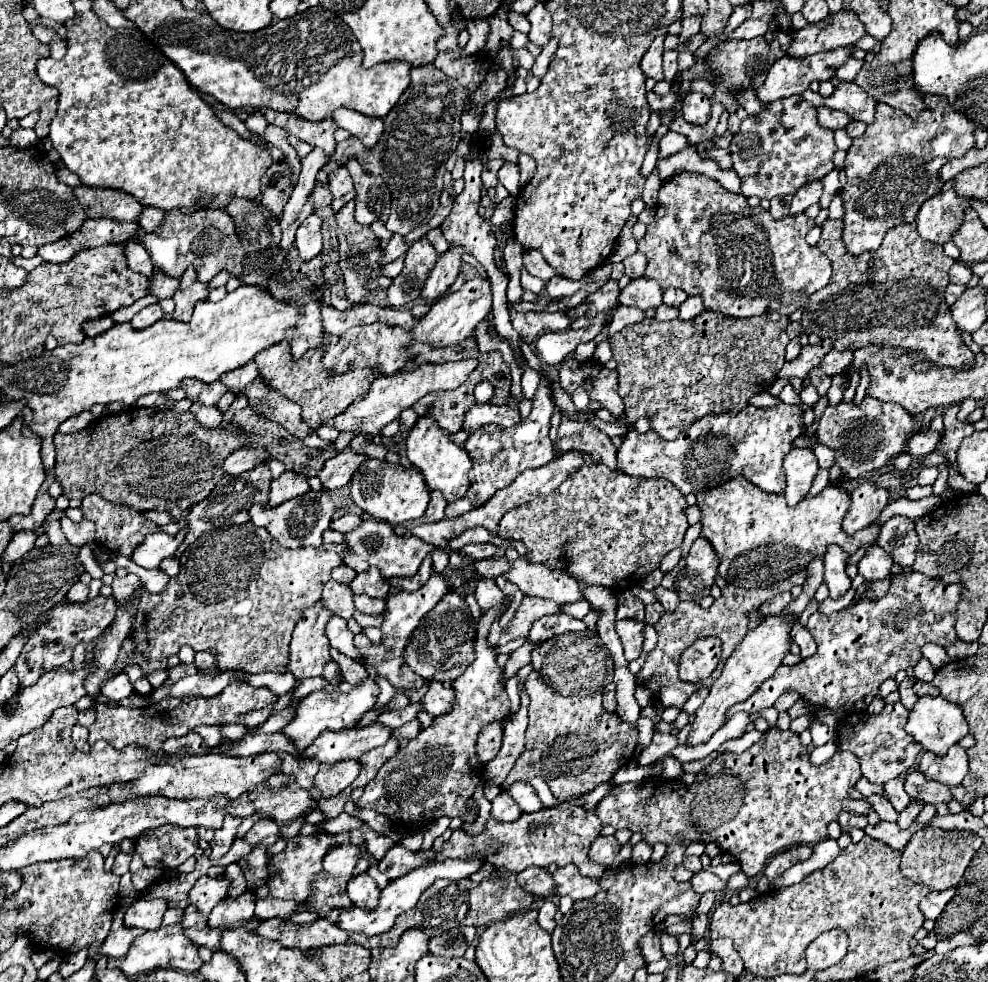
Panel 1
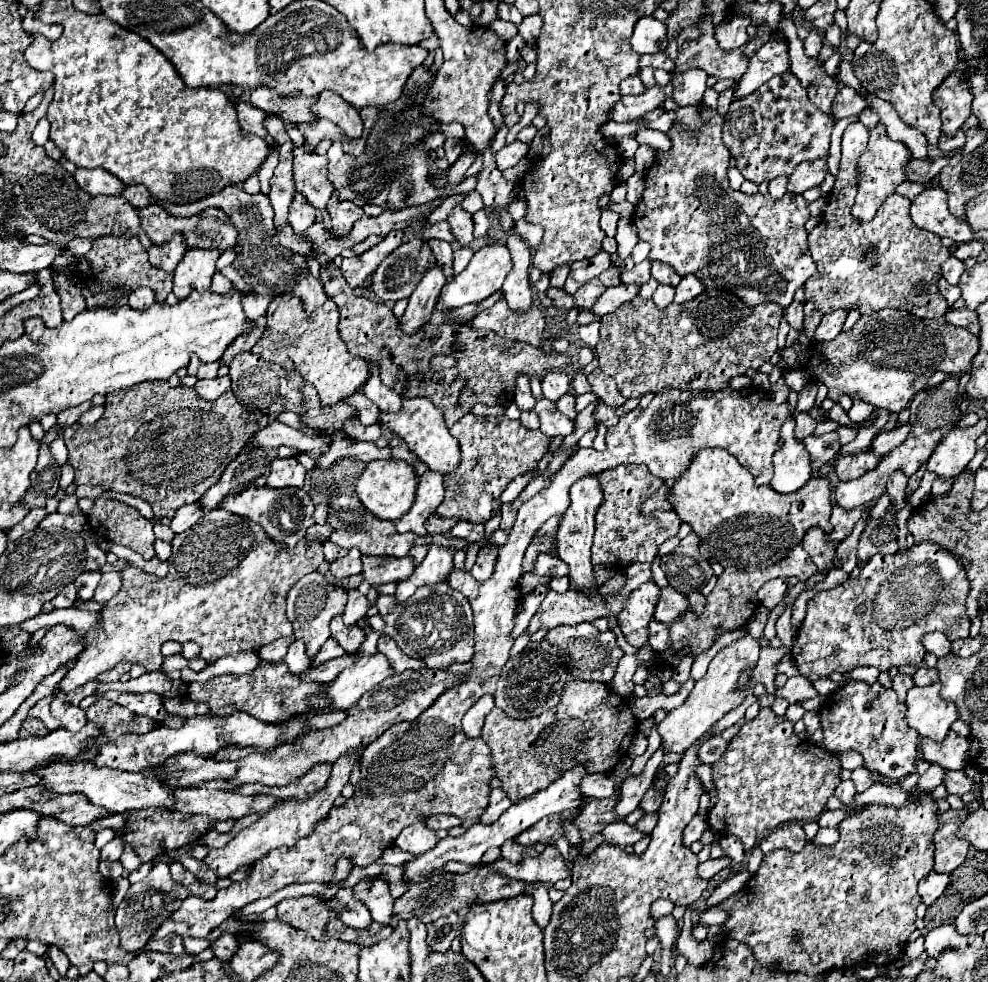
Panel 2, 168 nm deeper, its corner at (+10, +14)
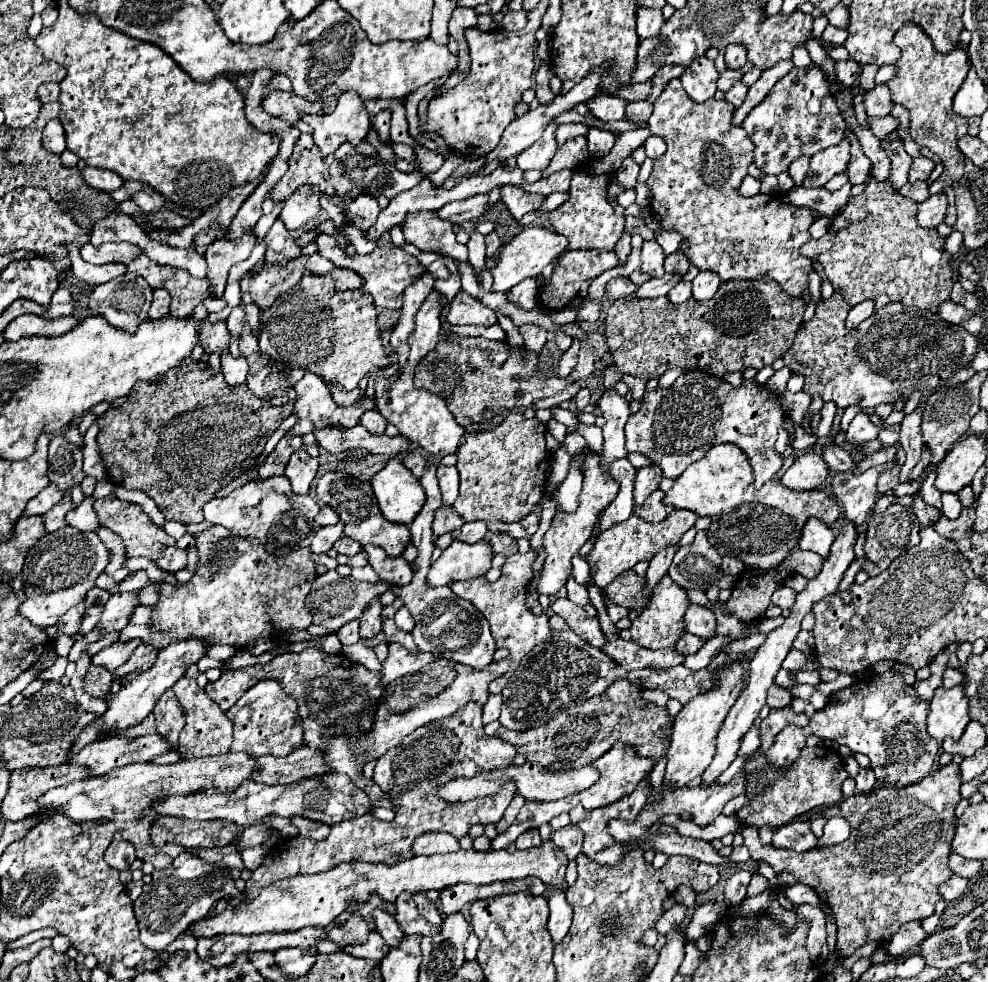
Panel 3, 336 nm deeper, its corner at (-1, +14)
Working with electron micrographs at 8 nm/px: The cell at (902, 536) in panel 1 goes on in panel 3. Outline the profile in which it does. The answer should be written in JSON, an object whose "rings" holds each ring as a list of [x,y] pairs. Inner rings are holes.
{"rings":[[[919,404],[911,414],[905,416],[901,422],[901,446],[907,454],[907,460],[901,468],[901,482],[909,480],[911,468],[919,462],[921,458],[921,446],[923,446],[923,436],[921,436],[921,418],[923,418],[923,408],[925,404]]]}

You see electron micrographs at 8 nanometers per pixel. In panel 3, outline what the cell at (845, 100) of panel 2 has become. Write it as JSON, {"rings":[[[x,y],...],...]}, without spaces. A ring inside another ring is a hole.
{"rings":[[[879,84],[877,88],[869,90],[865,94],[865,110],[867,116],[887,116],[893,108],[891,90],[885,84]]]}

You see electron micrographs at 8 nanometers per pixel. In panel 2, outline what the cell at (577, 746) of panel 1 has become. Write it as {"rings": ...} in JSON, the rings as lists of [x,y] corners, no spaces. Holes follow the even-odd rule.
{"rings":[[[572,680],[560,692],[560,702],[554,708],[544,710],[532,718],[510,718],[504,710],[494,708],[482,730],[482,740],[490,746],[490,756],[494,762],[496,778],[502,782],[502,790],[510,800],[524,800],[544,788],[548,788],[556,778],[574,766],[584,766],[588,772],[610,772],[628,752],[628,746],[634,740],[638,720],[634,718],[628,702],[618,696],[614,690],[608,690],[602,682],[582,682]]]}

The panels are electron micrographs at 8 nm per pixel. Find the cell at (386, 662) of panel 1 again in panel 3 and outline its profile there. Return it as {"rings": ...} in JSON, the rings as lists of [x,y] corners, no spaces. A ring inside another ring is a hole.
{"rings":[[[455,540],[443,550],[437,562],[431,564],[427,578],[433,586],[445,586],[455,580],[471,580],[489,572],[493,556],[495,554],[485,540],[477,544]]]}

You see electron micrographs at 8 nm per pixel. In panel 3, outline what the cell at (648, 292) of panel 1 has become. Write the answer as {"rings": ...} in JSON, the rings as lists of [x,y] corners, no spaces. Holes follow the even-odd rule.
{"rings":[[[651,240],[651,242],[643,242],[643,248],[641,248],[641,270],[651,274],[651,276],[663,276],[665,270],[663,270],[663,260],[665,260],[665,254],[663,254],[663,248]]]}

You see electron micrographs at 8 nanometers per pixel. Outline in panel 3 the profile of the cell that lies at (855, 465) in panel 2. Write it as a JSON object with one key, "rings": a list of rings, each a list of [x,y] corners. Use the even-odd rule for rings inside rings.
{"rings":[[[825,444],[823,446],[823,460],[835,472],[847,472],[847,470],[853,470],[853,466],[855,466],[853,456],[847,450],[839,448],[837,444],[831,444],[831,446]]]}

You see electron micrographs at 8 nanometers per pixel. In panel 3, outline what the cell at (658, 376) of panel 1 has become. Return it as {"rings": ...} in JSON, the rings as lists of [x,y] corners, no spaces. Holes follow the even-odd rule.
{"rings":[[[731,280],[723,282],[711,300],[695,300],[673,306],[665,296],[655,300],[641,298],[621,298],[615,300],[605,318],[605,338],[609,344],[609,352],[615,360],[615,366],[629,376],[641,378],[659,378],[665,370],[675,366],[697,366],[707,370],[713,376],[723,376],[727,372],[743,372],[747,368],[761,370],[763,366],[771,366],[777,358],[781,358],[795,338],[807,302],[805,298],[789,296],[777,282],[771,280]]]}

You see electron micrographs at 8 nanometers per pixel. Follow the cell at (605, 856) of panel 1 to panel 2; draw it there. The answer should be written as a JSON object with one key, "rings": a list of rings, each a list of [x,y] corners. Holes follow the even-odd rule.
{"rings":[[[612,822],[608,826],[602,828],[602,838],[604,842],[608,844],[614,844],[614,846],[628,846],[628,844],[636,844],[644,832],[638,832],[634,826],[628,826],[624,822]]]}

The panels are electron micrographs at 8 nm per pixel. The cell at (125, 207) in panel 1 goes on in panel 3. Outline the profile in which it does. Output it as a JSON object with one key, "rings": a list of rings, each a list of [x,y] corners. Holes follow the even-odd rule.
{"rings":[[[85,166],[81,170],[81,176],[89,186],[93,186],[97,190],[105,190],[105,192],[113,192],[113,190],[123,186],[123,180],[119,178],[119,174],[115,174],[111,170],[105,170],[105,168]]]}

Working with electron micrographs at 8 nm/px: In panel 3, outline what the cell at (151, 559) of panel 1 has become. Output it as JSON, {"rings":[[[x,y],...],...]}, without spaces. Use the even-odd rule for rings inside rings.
{"rings":[[[271,476],[267,480],[251,480],[245,486],[233,490],[225,498],[213,498],[203,506],[205,520],[211,524],[225,526],[231,534],[241,538],[257,538],[265,550],[283,556],[287,550],[311,544],[317,530],[315,516],[319,512],[317,502],[307,502],[309,496],[297,496],[291,490],[291,482],[285,476]]]}

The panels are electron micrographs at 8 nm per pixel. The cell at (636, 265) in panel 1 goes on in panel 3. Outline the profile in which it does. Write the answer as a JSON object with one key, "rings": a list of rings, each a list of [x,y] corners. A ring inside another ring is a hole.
{"rings":[[[661,230],[655,240],[657,240],[657,244],[665,250],[665,254],[677,252],[679,246],[685,242],[685,238],[683,238],[681,234],[677,234],[677,232],[667,232],[667,230]]]}

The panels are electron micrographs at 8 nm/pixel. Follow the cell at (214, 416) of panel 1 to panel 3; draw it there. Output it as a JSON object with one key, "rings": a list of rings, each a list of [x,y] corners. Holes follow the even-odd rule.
{"rings":[[[229,350],[223,352],[223,356],[221,356],[221,370],[225,374],[225,382],[227,384],[237,386],[237,384],[245,382],[247,368],[249,368],[249,364],[247,364],[245,356],[237,356],[235,358],[235,356],[231,356]]]}

